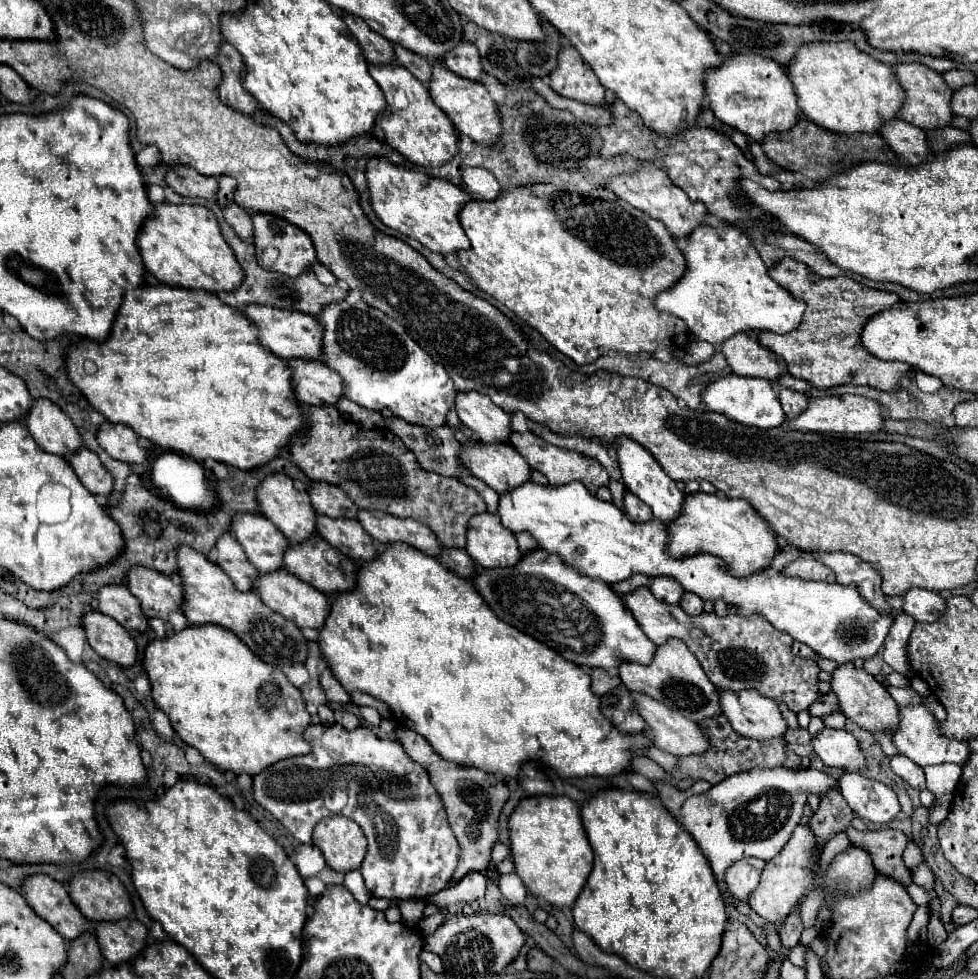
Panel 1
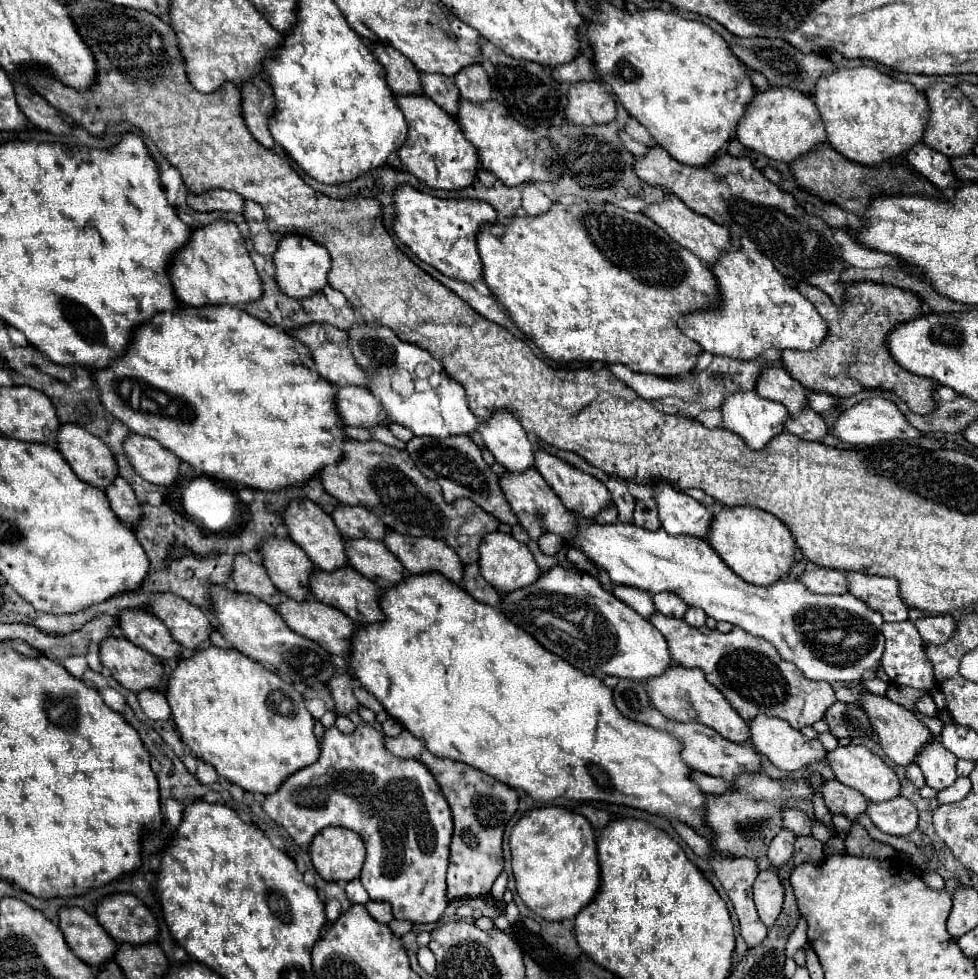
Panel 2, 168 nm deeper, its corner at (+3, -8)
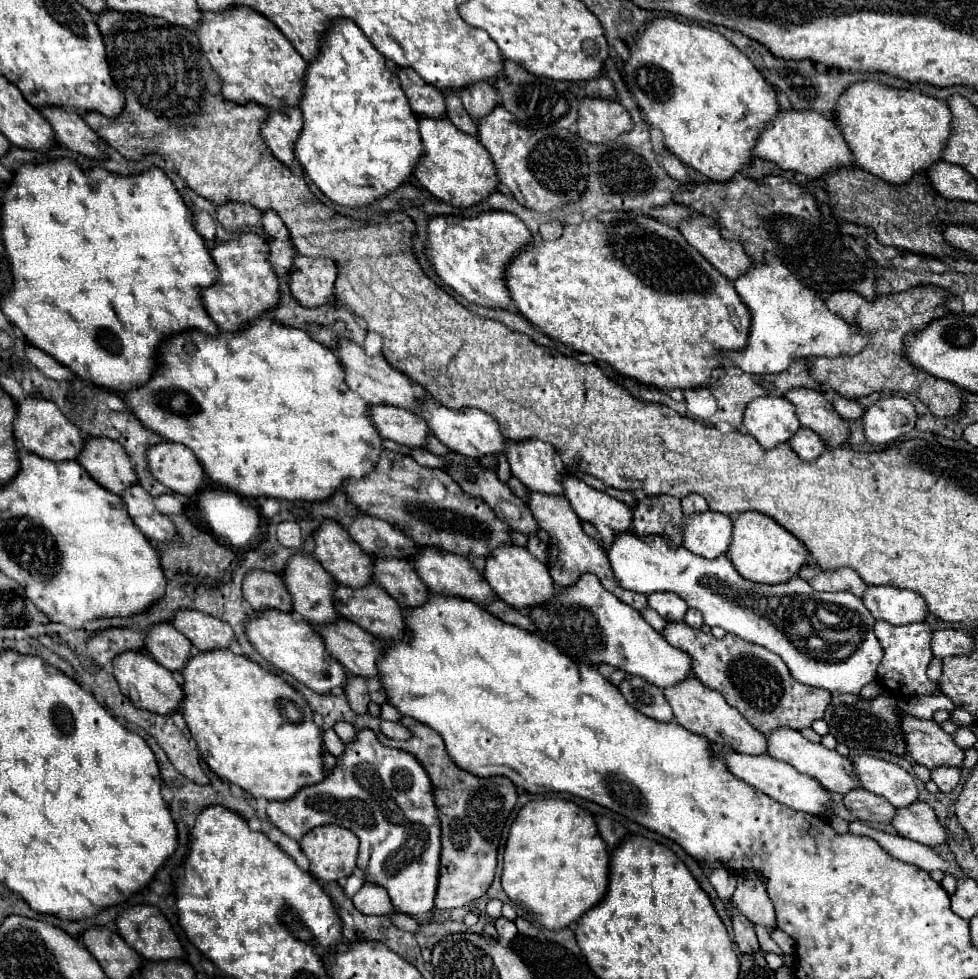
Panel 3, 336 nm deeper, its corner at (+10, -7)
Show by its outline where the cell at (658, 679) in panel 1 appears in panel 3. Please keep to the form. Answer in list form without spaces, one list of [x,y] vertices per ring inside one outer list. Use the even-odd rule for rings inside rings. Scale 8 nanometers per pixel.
[[[690,676],[674,686],[664,688],[664,696],[666,696],[666,702],[672,706],[674,720],[686,730],[708,738],[714,746],[732,748],[742,754],[764,754],[766,752],[766,736],[760,734],[756,728],[752,728],[740,716],[740,712],[736,712],[736,708],[732,708],[724,700],[724,696],[720,696],[720,692],[704,686],[698,678]]]

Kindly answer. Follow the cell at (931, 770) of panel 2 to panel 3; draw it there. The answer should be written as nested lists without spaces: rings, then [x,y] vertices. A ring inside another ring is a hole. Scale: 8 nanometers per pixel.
[[[940,766],[932,770],[932,780],[936,782],[936,786],[942,792],[950,792],[958,786],[960,780],[960,770],[958,768],[950,768],[950,766]]]

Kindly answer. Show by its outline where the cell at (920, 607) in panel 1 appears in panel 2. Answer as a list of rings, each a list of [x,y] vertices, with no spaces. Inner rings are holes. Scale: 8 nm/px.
[[[939,615],[939,617],[925,617],[915,621],[915,627],[919,629],[921,637],[929,645],[941,645],[947,643],[947,639],[953,637],[955,633],[955,619],[949,615]]]

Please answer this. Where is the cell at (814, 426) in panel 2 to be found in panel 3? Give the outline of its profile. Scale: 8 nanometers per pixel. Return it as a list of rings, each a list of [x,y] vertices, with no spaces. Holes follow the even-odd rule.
[[[800,428],[792,440],[790,440],[790,446],[792,450],[796,450],[796,454],[804,460],[812,460],[812,458],[818,458],[826,448],[828,448],[828,442],[816,434],[814,430],[810,428]]]

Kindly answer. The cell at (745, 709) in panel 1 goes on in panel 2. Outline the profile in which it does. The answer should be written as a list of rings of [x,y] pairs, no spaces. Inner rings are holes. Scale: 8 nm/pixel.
[[[755,717],[751,723],[751,743],[757,747],[759,753],[763,753],[775,767],[783,771],[799,771],[803,767],[809,767],[813,763],[823,763],[827,759],[827,749],[817,739],[807,739],[801,731],[791,729],[787,721],[775,719],[775,717]]]

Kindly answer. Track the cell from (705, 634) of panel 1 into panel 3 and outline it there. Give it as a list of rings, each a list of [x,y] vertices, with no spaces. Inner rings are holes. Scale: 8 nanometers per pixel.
[[[672,622],[666,624],[662,636],[674,648],[690,656],[692,674],[700,682],[718,690],[726,698],[726,702],[738,708],[740,714],[762,734],[768,734],[776,726],[790,726],[794,730],[802,730],[814,720],[822,718],[826,706],[830,704],[828,690],[804,686],[794,678],[790,680],[790,670],[780,656],[760,644],[742,640],[736,634],[726,634],[722,640],[718,640],[712,634],[690,628],[684,622]]]

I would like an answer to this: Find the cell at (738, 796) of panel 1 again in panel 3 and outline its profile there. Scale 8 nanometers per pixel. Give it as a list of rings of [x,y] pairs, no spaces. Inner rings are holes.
[[[854,788],[842,796],[844,806],[862,822],[890,822],[894,806],[882,796],[876,796],[864,788]]]

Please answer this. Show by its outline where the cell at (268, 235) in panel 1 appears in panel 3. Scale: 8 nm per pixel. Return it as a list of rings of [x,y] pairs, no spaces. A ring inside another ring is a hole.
[[[296,254],[290,272],[292,296],[308,308],[322,306],[334,298],[336,262],[332,258],[306,258]]]

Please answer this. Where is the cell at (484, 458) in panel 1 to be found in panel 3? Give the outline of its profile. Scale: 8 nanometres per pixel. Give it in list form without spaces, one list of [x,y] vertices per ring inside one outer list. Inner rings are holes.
[[[528,490],[526,506],[530,508],[534,520],[538,522],[538,528],[542,528],[550,534],[550,562],[548,562],[548,568],[550,568],[550,576],[552,576],[552,580],[558,588],[574,584],[584,572],[592,572],[594,576],[598,576],[600,584],[610,594],[614,594],[618,600],[622,600],[624,604],[632,606],[634,610],[646,608],[646,596],[640,596],[638,592],[632,592],[632,590],[624,590],[624,588],[620,588],[620,584],[616,584],[616,580],[612,580],[612,570],[610,570],[608,558],[604,556],[602,544],[598,544],[594,538],[590,538],[582,530],[580,518],[574,514],[572,506],[568,504],[568,500],[564,496],[540,494],[540,492]]]

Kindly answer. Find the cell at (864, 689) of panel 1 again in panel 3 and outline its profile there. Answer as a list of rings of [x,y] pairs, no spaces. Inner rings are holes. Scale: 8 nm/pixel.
[[[904,712],[898,714],[898,720],[906,742],[906,756],[914,764],[922,764],[928,770],[938,766],[962,766],[962,748],[958,748],[950,734],[942,732],[934,720],[922,720]]]

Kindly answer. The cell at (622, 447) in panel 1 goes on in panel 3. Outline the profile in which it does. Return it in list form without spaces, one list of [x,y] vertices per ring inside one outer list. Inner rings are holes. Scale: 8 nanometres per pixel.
[[[712,510],[682,516],[680,536],[686,550],[704,558],[716,558],[728,550],[732,536],[732,518]]]

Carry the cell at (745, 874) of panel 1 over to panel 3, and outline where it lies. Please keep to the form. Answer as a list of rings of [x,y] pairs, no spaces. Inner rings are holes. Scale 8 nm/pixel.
[[[730,900],[728,902],[728,908],[732,912],[732,928],[734,928],[734,942],[738,944],[738,948],[746,954],[752,954],[756,952],[760,946],[758,946],[758,938],[756,938],[756,932],[754,932],[754,924],[752,920],[748,920],[744,914],[738,912],[736,904]]]

